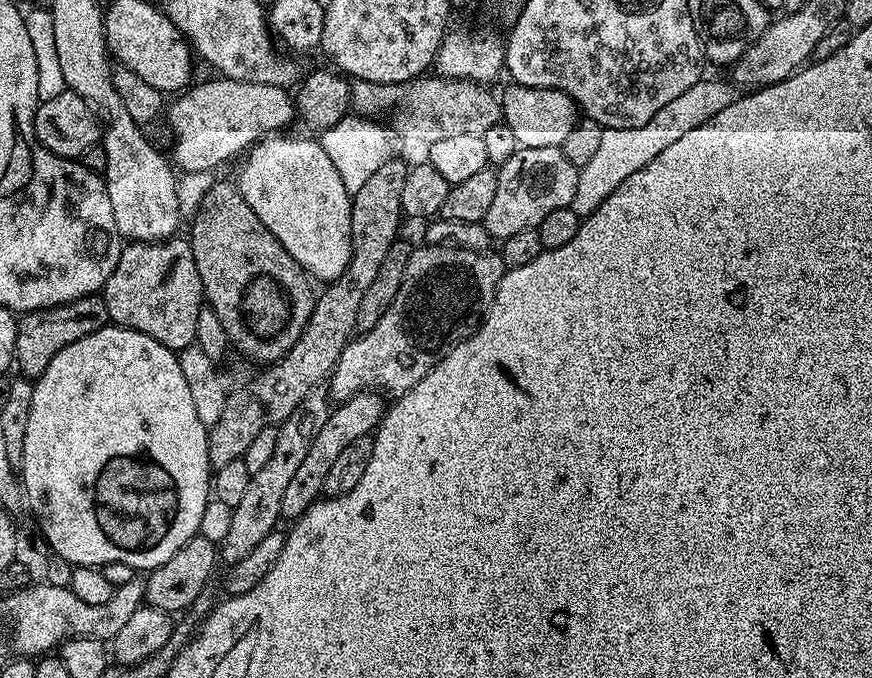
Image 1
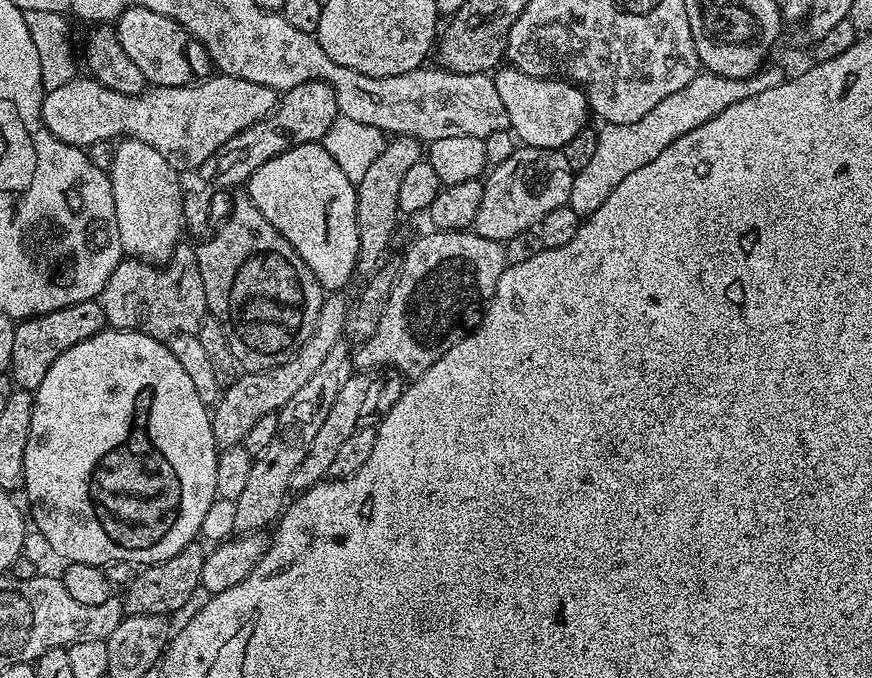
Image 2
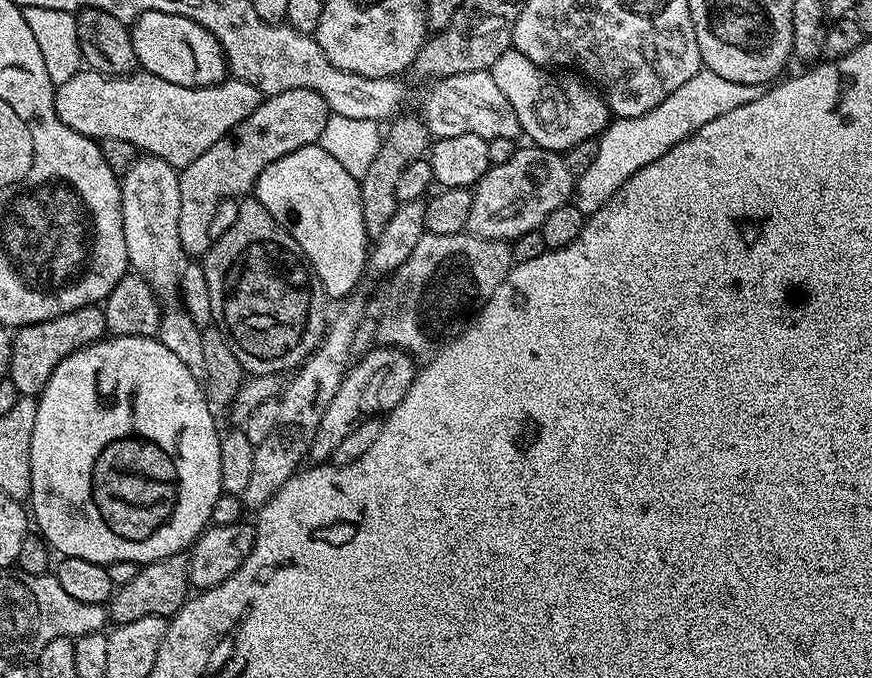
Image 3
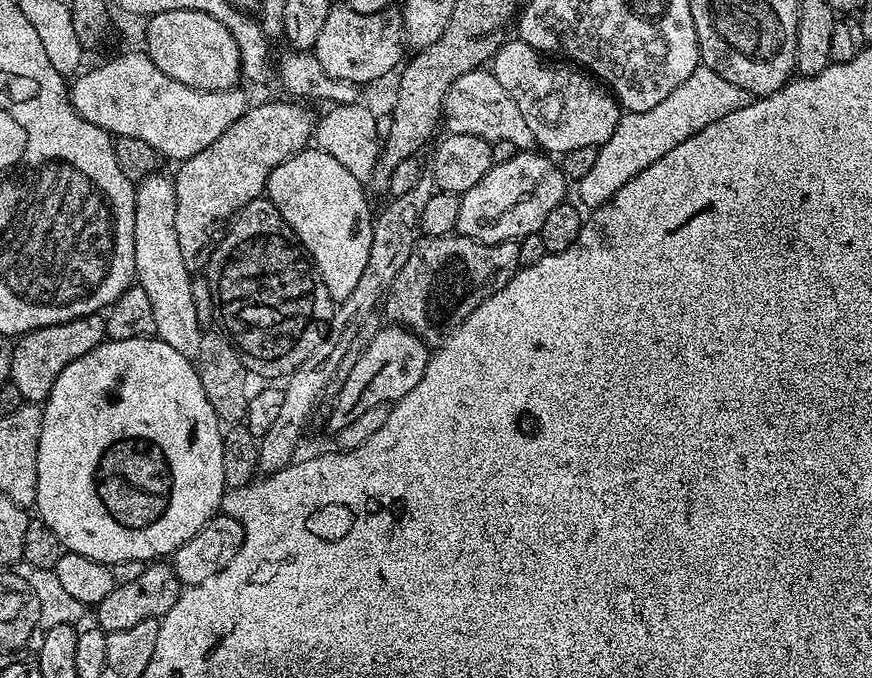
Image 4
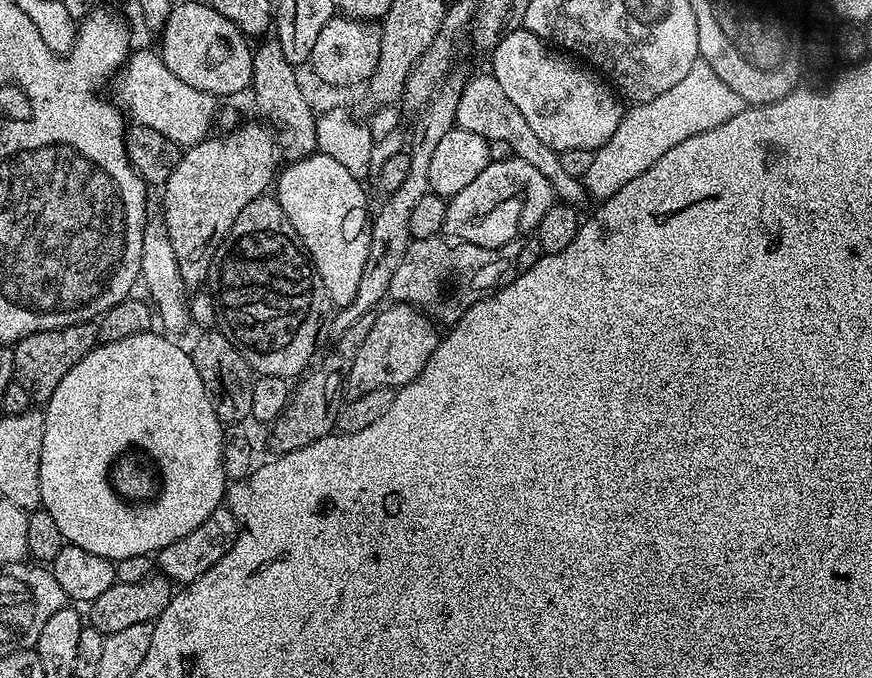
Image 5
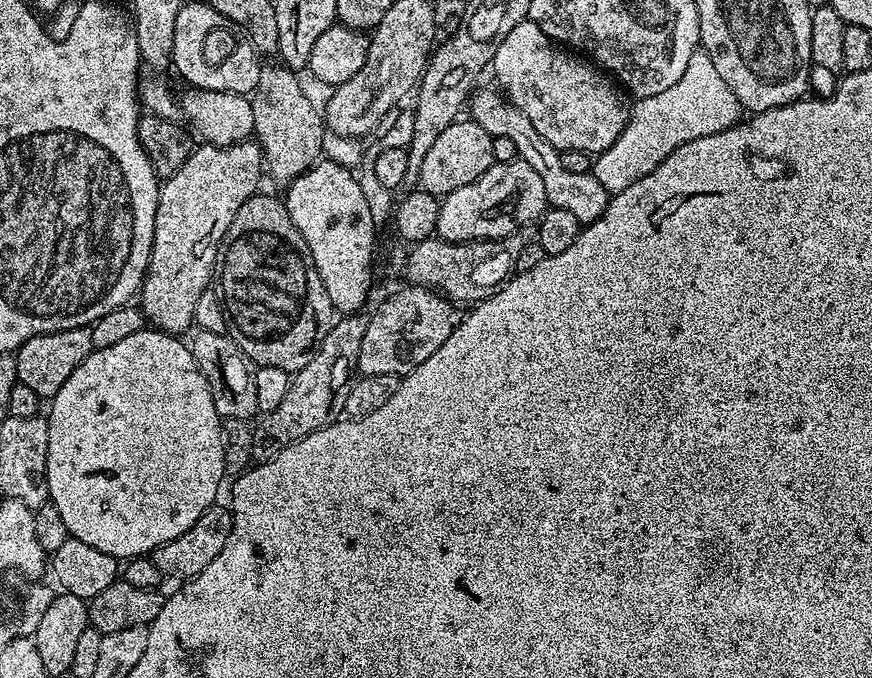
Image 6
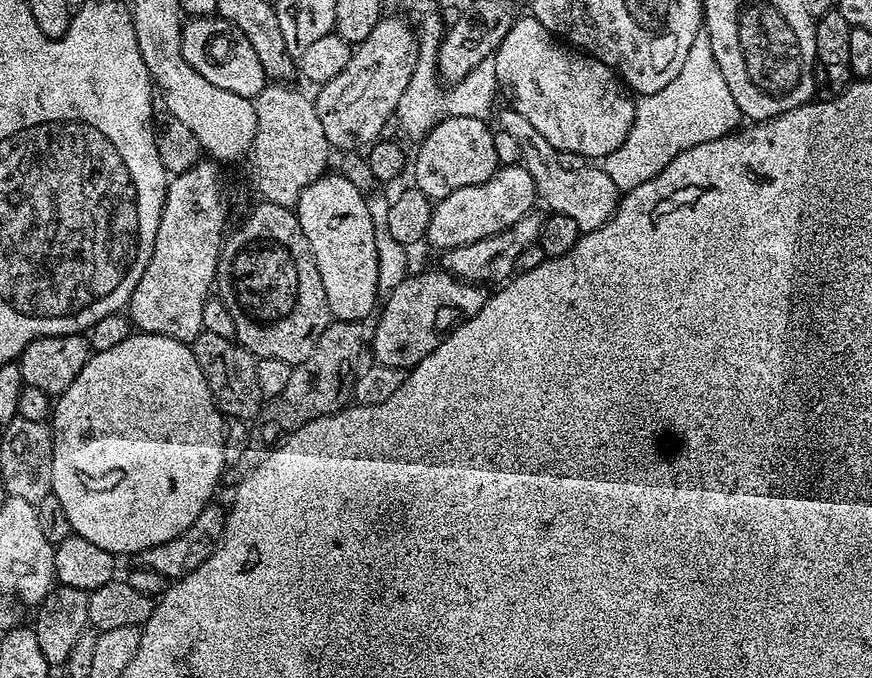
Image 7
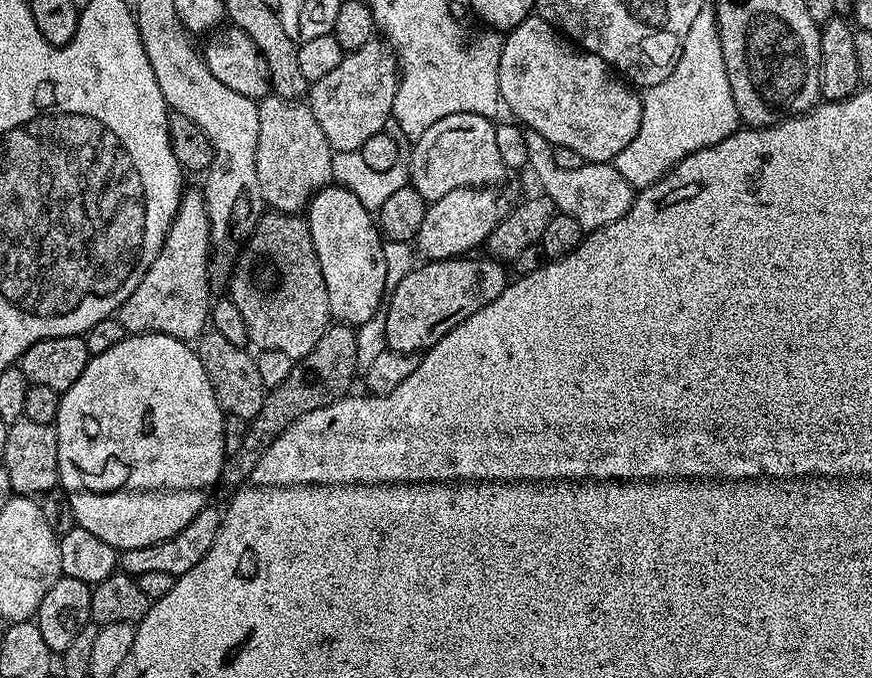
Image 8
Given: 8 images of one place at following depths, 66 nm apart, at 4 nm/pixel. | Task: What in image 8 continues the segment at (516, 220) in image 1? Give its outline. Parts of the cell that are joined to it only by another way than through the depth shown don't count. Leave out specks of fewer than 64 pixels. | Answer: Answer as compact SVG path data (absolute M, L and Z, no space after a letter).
M473 186L455 188L442 198L431 201L426 210L426 218L422 218L422 227L418 229L414 248L425 261L454 260L469 255L471 248L476 248L487 241L488 235L506 218L514 207L511 200L496 186Z

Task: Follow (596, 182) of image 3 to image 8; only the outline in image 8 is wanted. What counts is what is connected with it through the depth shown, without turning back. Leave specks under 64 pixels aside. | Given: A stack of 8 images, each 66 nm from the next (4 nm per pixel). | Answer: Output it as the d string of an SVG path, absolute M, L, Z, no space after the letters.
M705 6L698 18L694 18L694 23L686 34L682 58L678 58L678 66L674 66L670 78L662 78L662 82L643 89L642 122L638 126L638 134L634 134L634 142L630 142L630 146L626 146L626 150L616 156L614 163L618 174L622 174L626 182L630 182L633 190L649 188L662 179L675 164L706 146L722 142L722 138L737 131L741 124L740 115L734 106L734 94L730 90L730 78L726 74L726 62L722 58L722 42L720 31L716 29L716 14L711 7Z

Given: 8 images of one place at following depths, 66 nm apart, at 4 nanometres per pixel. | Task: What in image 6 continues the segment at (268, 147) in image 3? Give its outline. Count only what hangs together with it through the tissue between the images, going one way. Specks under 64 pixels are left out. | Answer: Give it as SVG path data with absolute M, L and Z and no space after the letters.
M251 139L226 146L201 143L193 147L190 158L182 162L177 172L161 183L148 273L144 276L138 293L139 307L153 329L169 334L184 334L180 332L194 324L198 302L209 291L208 283L211 280L213 283L214 273L218 268L220 244L226 230L230 230L230 222L234 222L238 206L242 206L242 202L246 202L251 196L257 195L260 172L262 176L264 171L264 154L260 151L260 145Z

